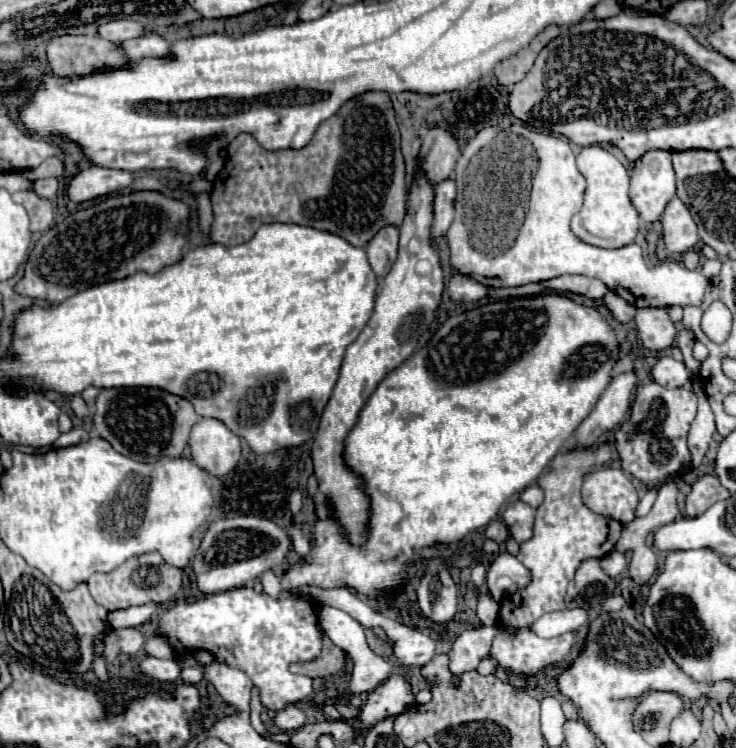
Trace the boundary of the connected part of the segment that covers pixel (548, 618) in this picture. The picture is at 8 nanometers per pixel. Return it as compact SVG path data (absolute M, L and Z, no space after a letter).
M567 609L567 611L555 611L547 613L541 619L535 621L533 631L539 637L557 637L567 631L577 631L579 627L589 623L589 611L587 609Z

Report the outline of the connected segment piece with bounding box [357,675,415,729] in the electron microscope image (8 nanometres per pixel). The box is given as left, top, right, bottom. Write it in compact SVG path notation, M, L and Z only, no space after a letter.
M393 675L383 685L379 685L373 693L369 693L365 707L359 711L359 727L357 729L369 729L377 721L403 713L415 703L415 695L411 693L411 685L405 677Z

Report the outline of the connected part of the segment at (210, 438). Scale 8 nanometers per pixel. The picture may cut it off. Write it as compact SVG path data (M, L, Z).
M201 419L189 435L191 459L213 477L231 473L241 457L239 437L217 419Z

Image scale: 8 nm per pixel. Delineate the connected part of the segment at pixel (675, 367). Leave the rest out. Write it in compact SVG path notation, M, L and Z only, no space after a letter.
M669 355L661 357L655 363L655 367L651 369L651 375L653 375L655 383L659 383L663 387L669 387L669 389L673 389L673 387L685 387L691 381L687 367L681 361L675 361Z

